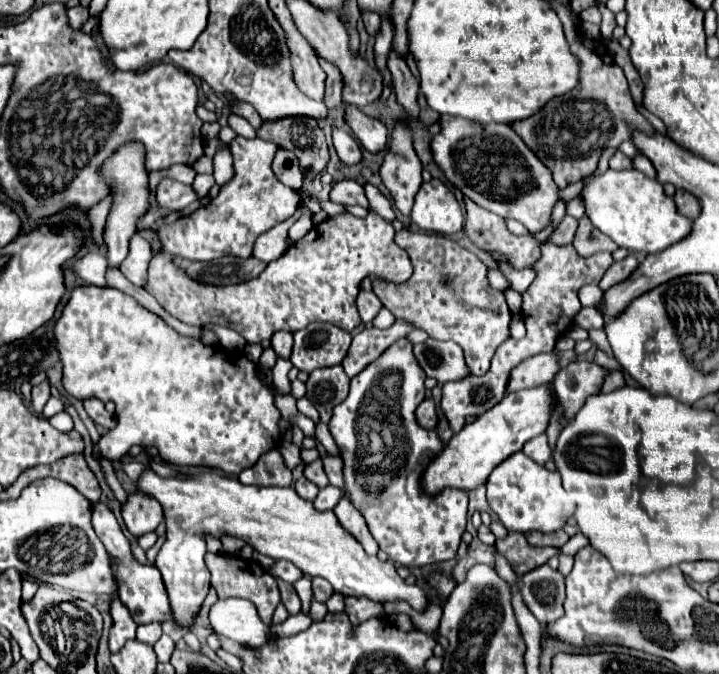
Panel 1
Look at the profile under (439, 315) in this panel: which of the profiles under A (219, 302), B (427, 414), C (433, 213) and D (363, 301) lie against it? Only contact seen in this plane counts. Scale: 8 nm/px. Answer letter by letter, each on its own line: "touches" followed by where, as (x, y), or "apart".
A: touches (410, 261)
B: apart
C: touches (430, 232)
D: touches (378, 297)

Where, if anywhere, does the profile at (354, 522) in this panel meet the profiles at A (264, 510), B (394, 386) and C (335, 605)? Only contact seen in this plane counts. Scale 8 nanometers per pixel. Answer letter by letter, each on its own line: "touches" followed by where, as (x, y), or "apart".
A: touches (352, 535)
B: touches (366, 522)
C: apart

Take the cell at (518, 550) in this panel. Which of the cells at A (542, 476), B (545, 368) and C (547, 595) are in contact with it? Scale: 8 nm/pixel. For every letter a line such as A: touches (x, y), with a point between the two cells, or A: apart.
A: touches (516, 531)
B: apart
C: touches (533, 569)

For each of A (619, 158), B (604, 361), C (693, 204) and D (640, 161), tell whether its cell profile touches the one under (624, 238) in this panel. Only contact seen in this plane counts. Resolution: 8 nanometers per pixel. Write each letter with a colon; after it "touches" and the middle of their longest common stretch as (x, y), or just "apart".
A: touches (621, 169)
B: apart
C: touches (679, 210)
D: touches (644, 173)

